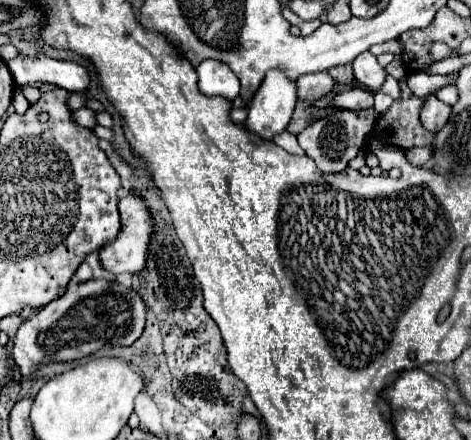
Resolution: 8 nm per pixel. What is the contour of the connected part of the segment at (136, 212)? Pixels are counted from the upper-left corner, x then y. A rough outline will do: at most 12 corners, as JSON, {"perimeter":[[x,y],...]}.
{"perimeter":[[141,197],[119,201],[121,231],[99,249],[105,271],[145,269],[153,231]]}

